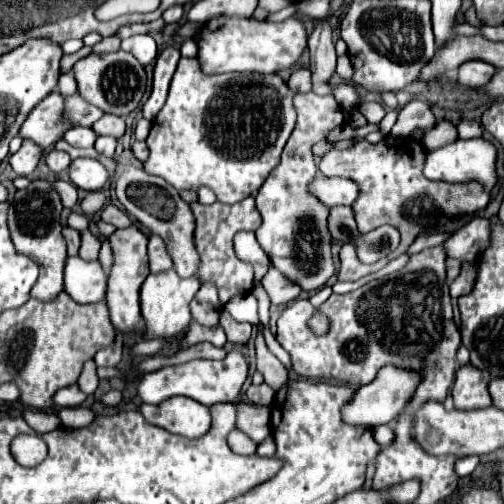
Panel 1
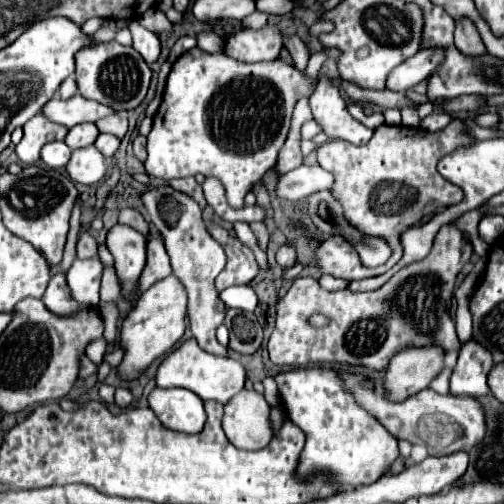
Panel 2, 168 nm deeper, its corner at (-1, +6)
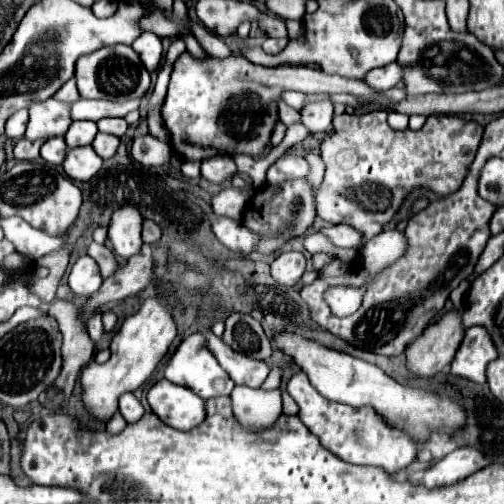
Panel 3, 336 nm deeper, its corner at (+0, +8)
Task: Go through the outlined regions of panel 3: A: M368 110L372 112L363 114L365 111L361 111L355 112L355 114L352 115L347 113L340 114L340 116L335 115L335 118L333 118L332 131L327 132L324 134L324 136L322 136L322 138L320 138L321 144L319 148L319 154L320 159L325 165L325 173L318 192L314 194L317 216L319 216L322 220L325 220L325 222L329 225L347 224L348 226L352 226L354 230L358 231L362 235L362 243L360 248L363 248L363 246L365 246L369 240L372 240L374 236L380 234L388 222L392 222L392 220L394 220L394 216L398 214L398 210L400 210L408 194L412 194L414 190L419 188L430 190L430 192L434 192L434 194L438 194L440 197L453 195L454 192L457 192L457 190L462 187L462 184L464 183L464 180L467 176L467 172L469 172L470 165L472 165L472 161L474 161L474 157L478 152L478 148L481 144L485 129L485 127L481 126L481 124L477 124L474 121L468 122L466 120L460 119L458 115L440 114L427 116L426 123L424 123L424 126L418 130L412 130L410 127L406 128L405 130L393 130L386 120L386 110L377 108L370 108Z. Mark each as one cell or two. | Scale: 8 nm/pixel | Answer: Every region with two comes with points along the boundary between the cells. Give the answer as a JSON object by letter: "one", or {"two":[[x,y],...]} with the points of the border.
{"A":"one"}

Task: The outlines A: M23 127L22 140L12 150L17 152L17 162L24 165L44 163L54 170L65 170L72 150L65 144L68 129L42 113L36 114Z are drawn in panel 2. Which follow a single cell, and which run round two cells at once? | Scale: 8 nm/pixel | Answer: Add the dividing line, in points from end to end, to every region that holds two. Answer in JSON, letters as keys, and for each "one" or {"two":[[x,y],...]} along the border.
{"A":{"two":[[63,141],[49,141],[39,152],[40,161]]}}

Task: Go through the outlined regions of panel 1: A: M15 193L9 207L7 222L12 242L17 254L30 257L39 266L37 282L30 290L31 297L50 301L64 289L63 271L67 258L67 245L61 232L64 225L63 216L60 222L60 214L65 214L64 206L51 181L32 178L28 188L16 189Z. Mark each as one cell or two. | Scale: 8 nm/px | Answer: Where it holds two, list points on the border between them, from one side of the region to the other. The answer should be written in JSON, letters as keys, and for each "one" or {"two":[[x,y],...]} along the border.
{"A":"one"}

